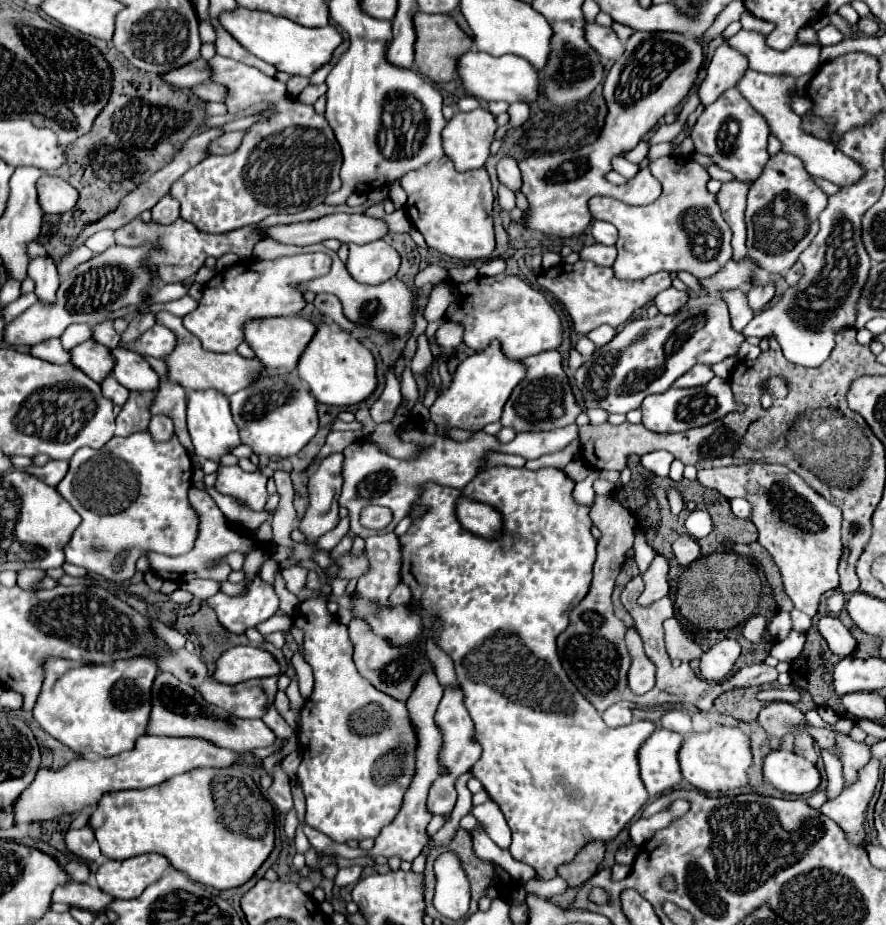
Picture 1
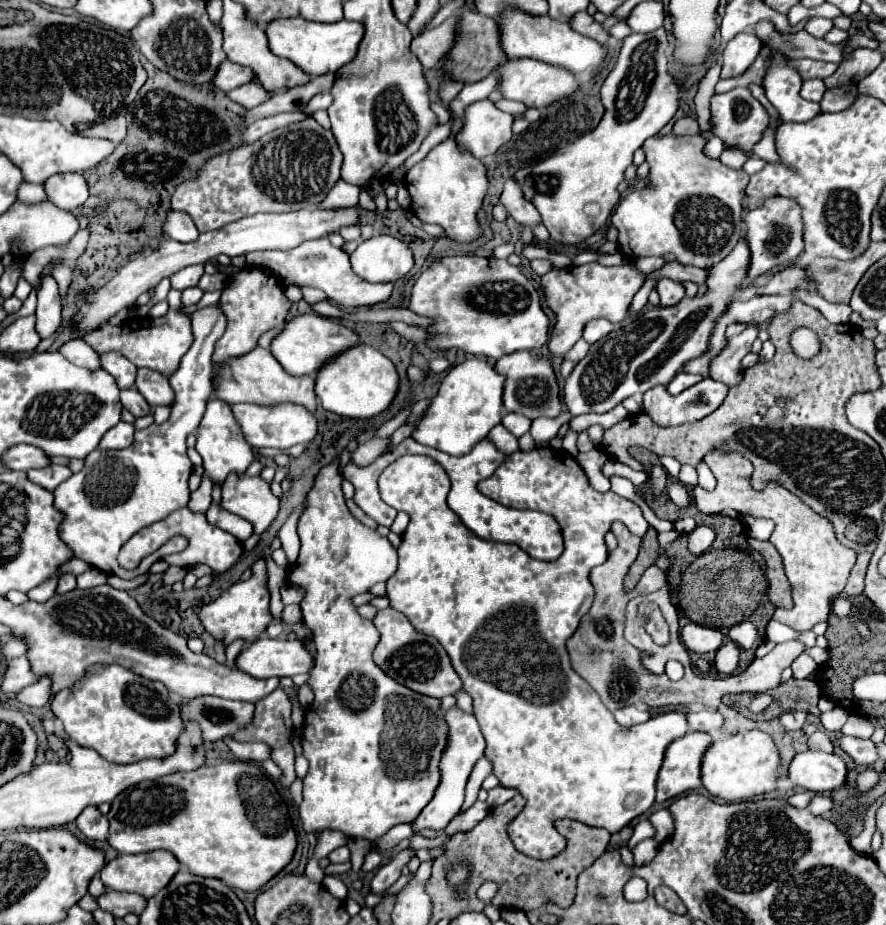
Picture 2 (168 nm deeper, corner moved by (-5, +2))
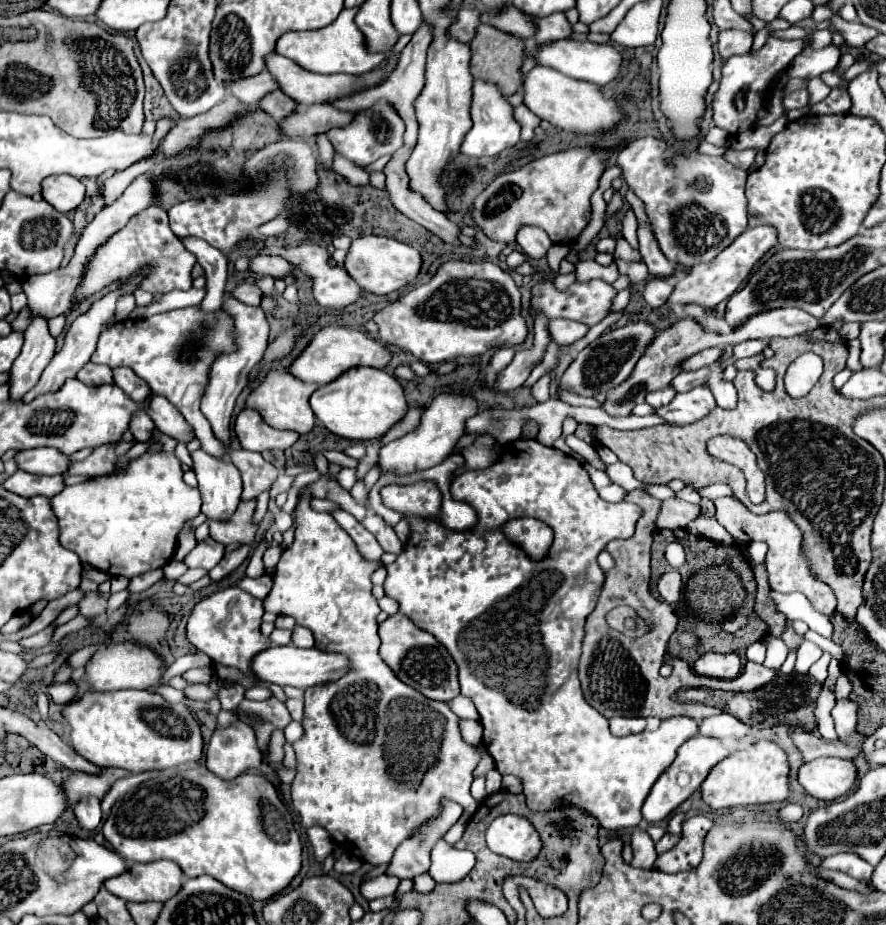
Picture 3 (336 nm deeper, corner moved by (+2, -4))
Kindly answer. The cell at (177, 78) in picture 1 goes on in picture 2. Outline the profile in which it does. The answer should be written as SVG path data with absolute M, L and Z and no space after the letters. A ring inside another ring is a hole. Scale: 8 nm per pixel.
M223 61L219 67L217 67L217 73L213 77L213 85L221 91L229 91L237 85L243 85L243 83L249 83L253 79L253 71L249 67L241 67L237 63L229 63L229 61Z

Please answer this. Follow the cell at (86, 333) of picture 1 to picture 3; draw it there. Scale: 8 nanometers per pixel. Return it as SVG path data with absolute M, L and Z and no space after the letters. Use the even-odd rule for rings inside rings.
M192 305L146 319L126 319L114 323L110 329L100 333L98 347L90 361L108 365L112 369L130 367L136 375L148 381L152 393L166 397L184 415L184 419L191 427L194 427L194 433L200 439L202 449L206 453L219 458L228 458L240 469L244 479L242 501L252 501L272 487L276 479L276 467L264 461L264 457L258 452L224 447L220 441L212 437L210 423L198 409L204 389L208 385L212 363L216 361L218 355L232 353L234 349L238 349L234 335L234 319L228 315L228 311L220 307L214 313L206 313L200 309L200 305Z

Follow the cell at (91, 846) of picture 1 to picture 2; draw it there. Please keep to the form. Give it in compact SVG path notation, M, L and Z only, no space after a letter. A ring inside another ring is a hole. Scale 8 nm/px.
M87 807L77 817L77 827L91 841L105 841L107 839L107 831L109 831L109 821L107 821L105 815L101 815L97 811L97 807Z

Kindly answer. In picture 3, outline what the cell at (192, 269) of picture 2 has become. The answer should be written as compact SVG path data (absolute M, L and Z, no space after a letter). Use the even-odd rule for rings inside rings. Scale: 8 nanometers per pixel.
M150 207L138 215L134 215L124 229L108 237L92 255L92 259L86 263L82 281L72 297L72 307L78 301L84 301L92 295L96 295L100 289L112 285L112 283L124 283L134 273L138 273L144 265L148 265L148 275L142 277L138 283L138 289L150 291L150 293L168 293L172 289L190 289L192 277L190 271L194 267L196 259L194 253L190 253L184 243L172 233L168 225L168 215L162 207Z

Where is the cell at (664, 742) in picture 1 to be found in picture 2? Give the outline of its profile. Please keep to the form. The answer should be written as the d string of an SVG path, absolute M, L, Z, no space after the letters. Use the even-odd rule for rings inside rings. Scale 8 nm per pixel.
M687 731L687 735L667 745L663 765L657 777L659 803L673 799L679 793L701 787L699 765L709 743L711 743L711 737L707 733Z

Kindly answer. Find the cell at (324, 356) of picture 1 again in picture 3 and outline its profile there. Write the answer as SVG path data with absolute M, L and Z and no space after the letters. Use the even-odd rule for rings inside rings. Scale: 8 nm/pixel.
M374 367L350 369L350 373L344 373L328 385L322 385L312 393L310 405L326 429L350 441L380 439L398 421L402 421L408 411L408 403L398 379Z

